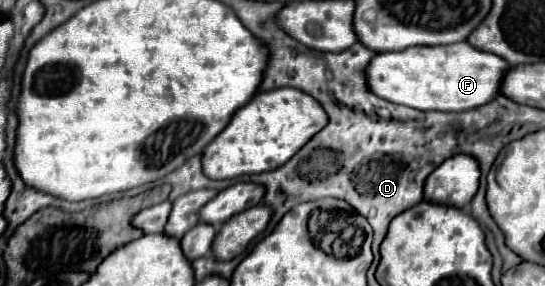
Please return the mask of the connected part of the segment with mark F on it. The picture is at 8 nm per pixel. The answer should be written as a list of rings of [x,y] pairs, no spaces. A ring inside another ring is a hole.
[[[454,43],[454,45],[438,45],[438,47],[408,47],[404,51],[392,53],[378,53],[372,63],[368,65],[368,85],[386,101],[414,107],[420,111],[468,111],[494,101],[500,95],[500,85],[504,75],[510,71],[510,65],[496,57],[494,53],[484,53],[472,45]]]

